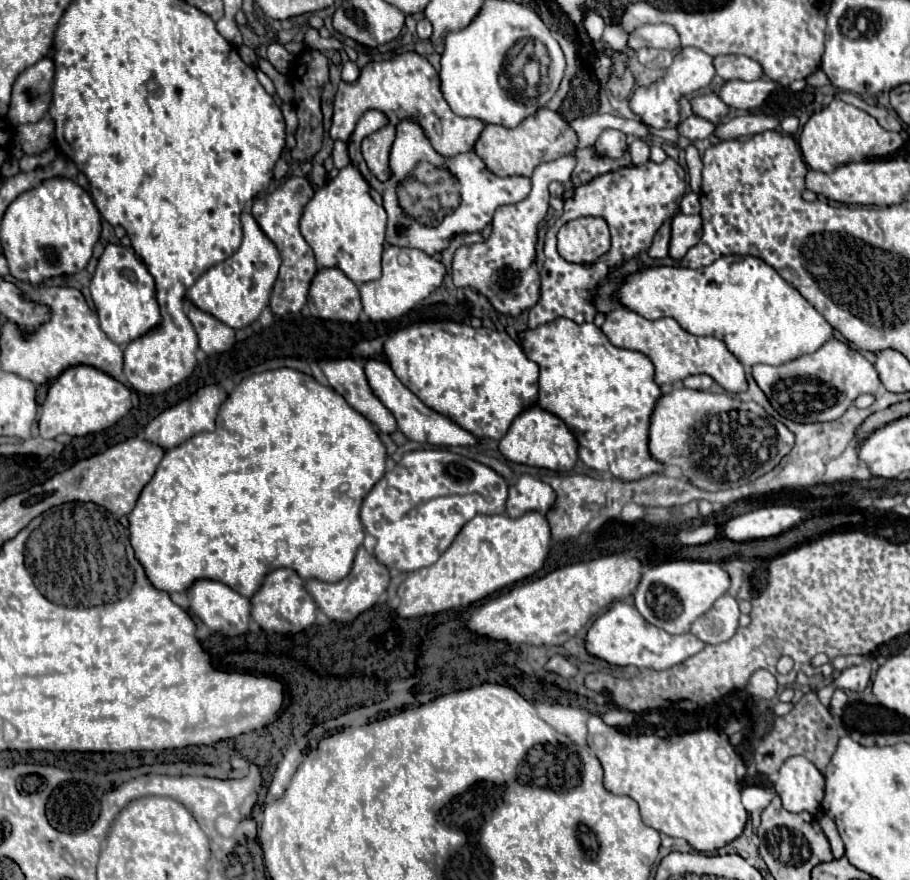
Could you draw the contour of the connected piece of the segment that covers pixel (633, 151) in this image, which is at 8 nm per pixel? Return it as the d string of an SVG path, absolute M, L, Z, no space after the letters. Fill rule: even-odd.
M635 140L635 142L629 146L629 154L631 154L633 166L643 166L643 164L649 160L649 146L647 146L647 142Z

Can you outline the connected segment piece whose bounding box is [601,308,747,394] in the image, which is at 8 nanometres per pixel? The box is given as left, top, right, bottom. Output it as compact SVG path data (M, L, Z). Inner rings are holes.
M615 308L607 314L605 324L601 326L609 342L617 348L629 348L643 352L655 364L655 382L659 386L685 380L691 374L709 374L719 386L731 394L747 392L747 378L743 364L729 352L725 342L713 336L695 336L685 332L673 318L647 320L629 308Z

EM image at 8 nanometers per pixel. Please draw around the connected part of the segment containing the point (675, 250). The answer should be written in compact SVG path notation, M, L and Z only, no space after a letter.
M677 214L671 220L671 244L669 244L669 256L673 260L681 260L691 246L699 242L701 236L701 216L687 216Z

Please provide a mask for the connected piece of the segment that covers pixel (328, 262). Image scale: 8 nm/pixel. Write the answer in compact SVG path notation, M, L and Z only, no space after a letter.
M355 166L339 170L323 188L315 192L301 216L301 234L313 248L321 268L339 268L357 286L379 280L381 254L385 242L387 214L369 196L369 184Z

